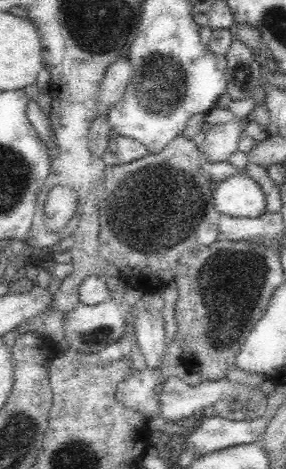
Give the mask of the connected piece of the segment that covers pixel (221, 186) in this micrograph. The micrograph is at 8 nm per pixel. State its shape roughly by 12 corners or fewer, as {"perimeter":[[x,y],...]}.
{"perimeter":[[245,171],[213,186],[220,214],[266,212],[265,193]]}

